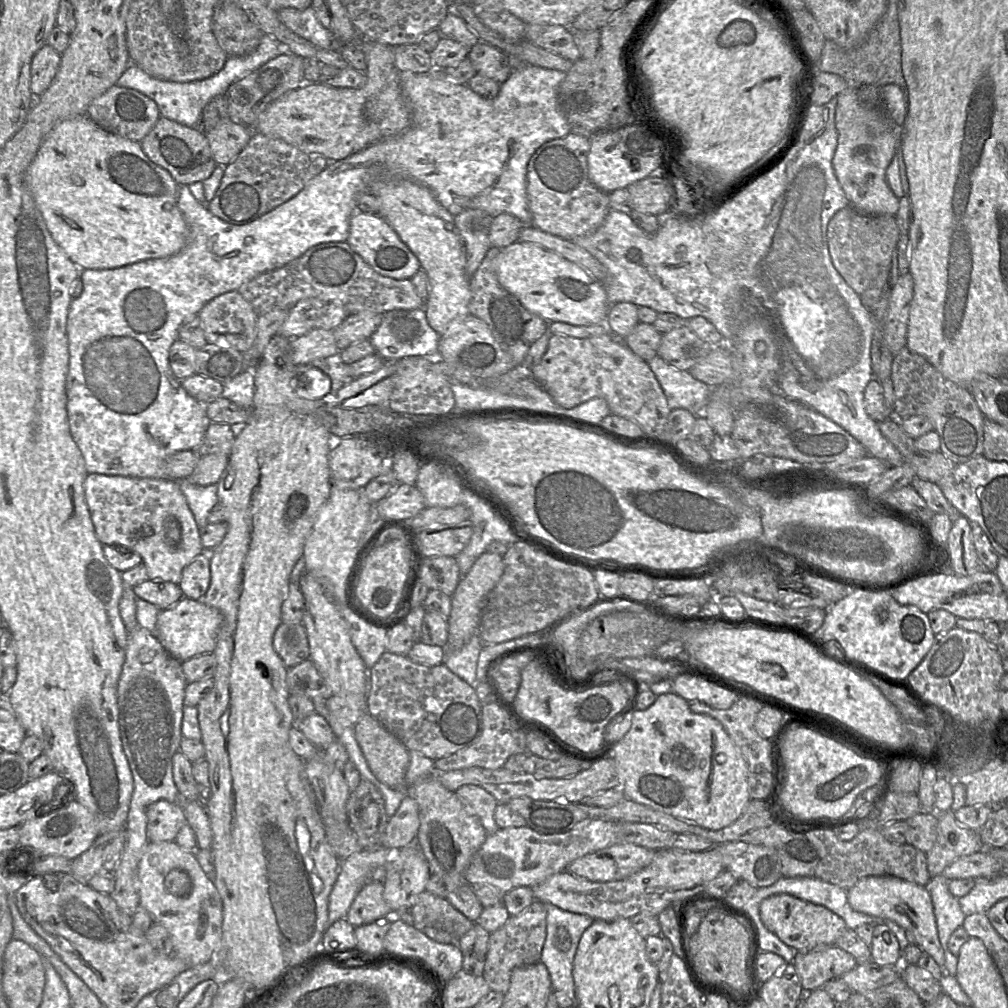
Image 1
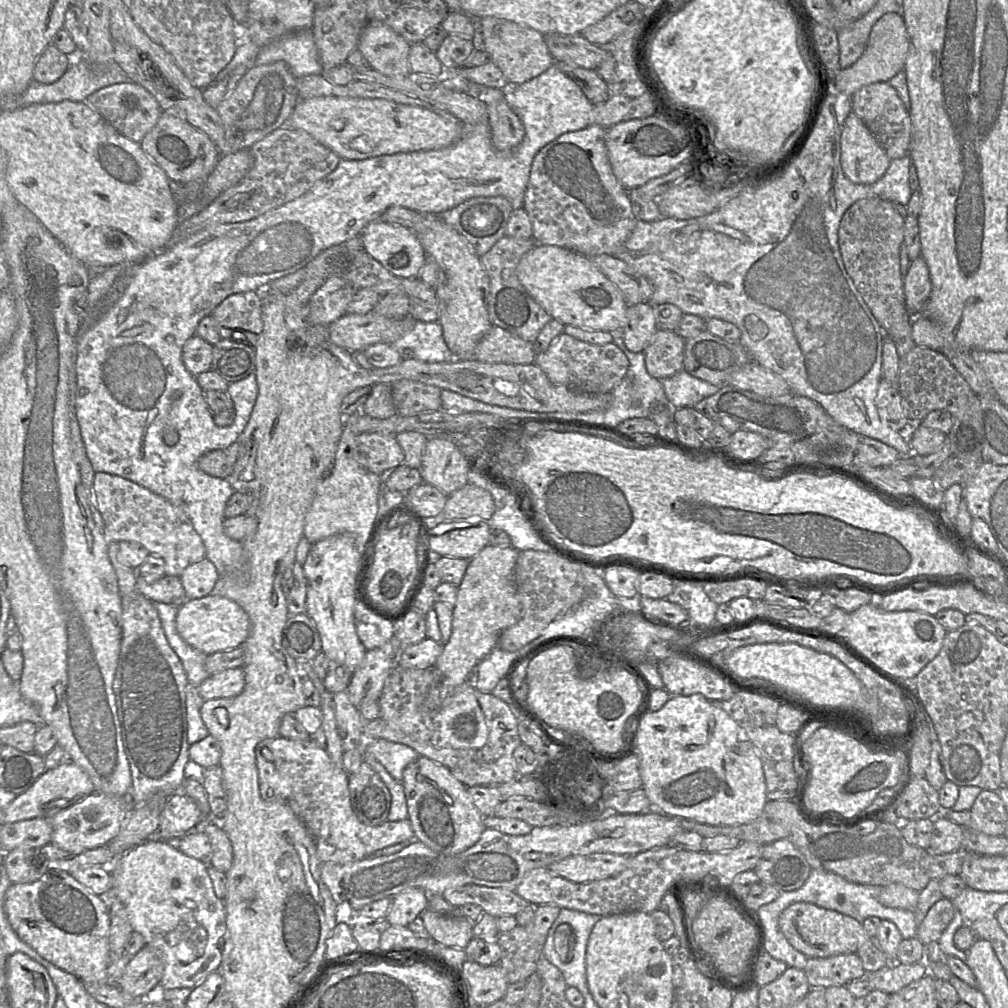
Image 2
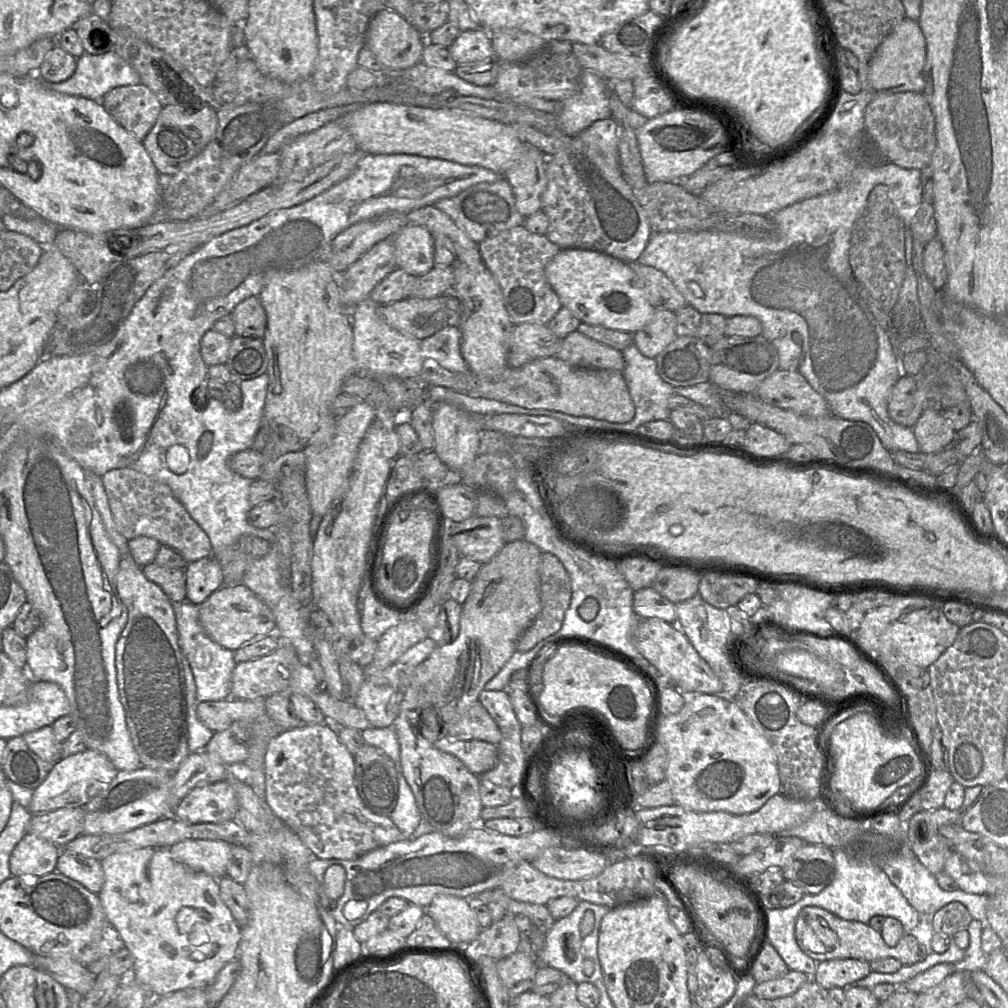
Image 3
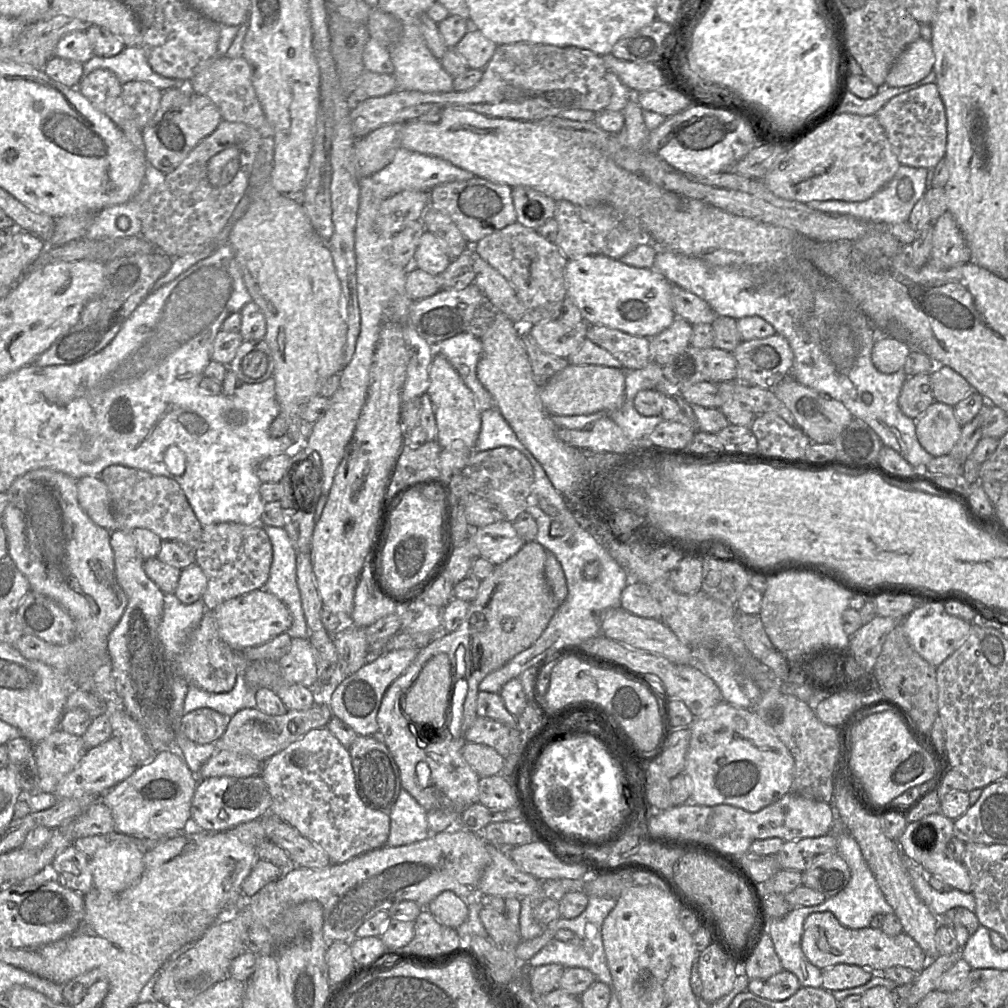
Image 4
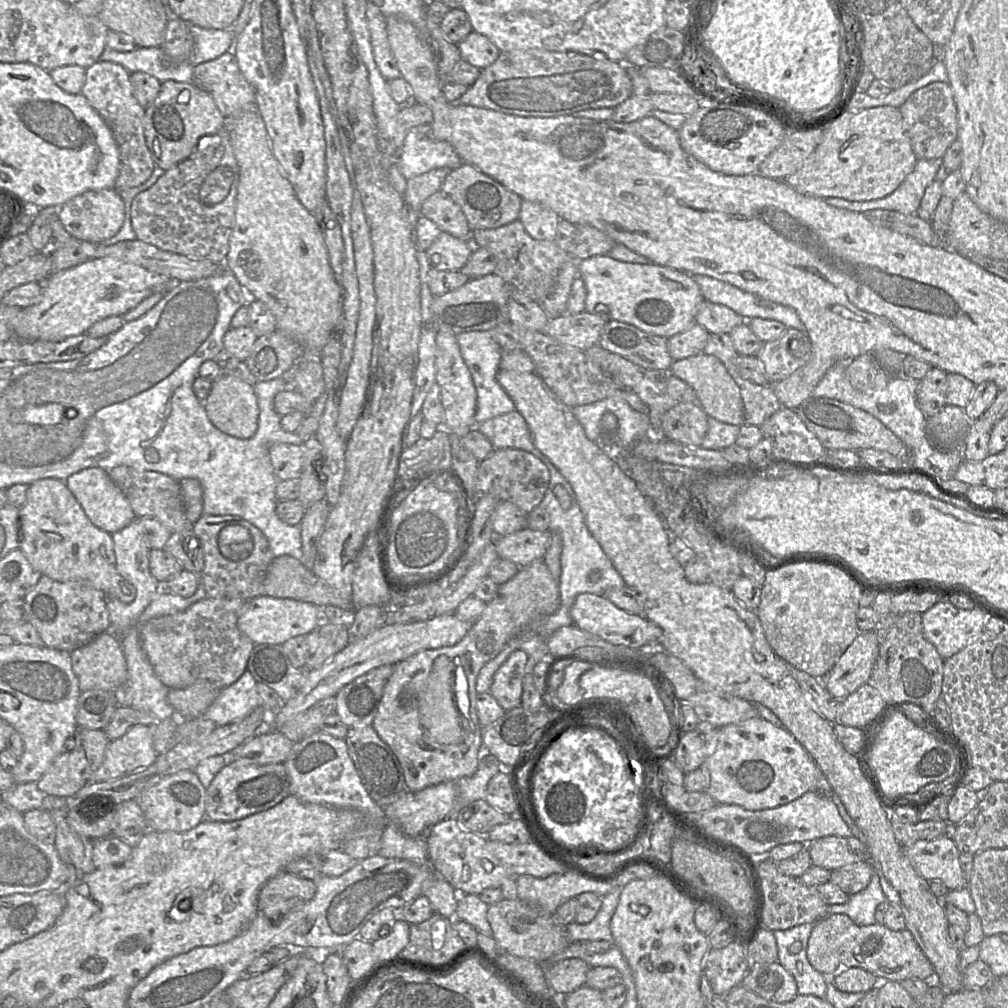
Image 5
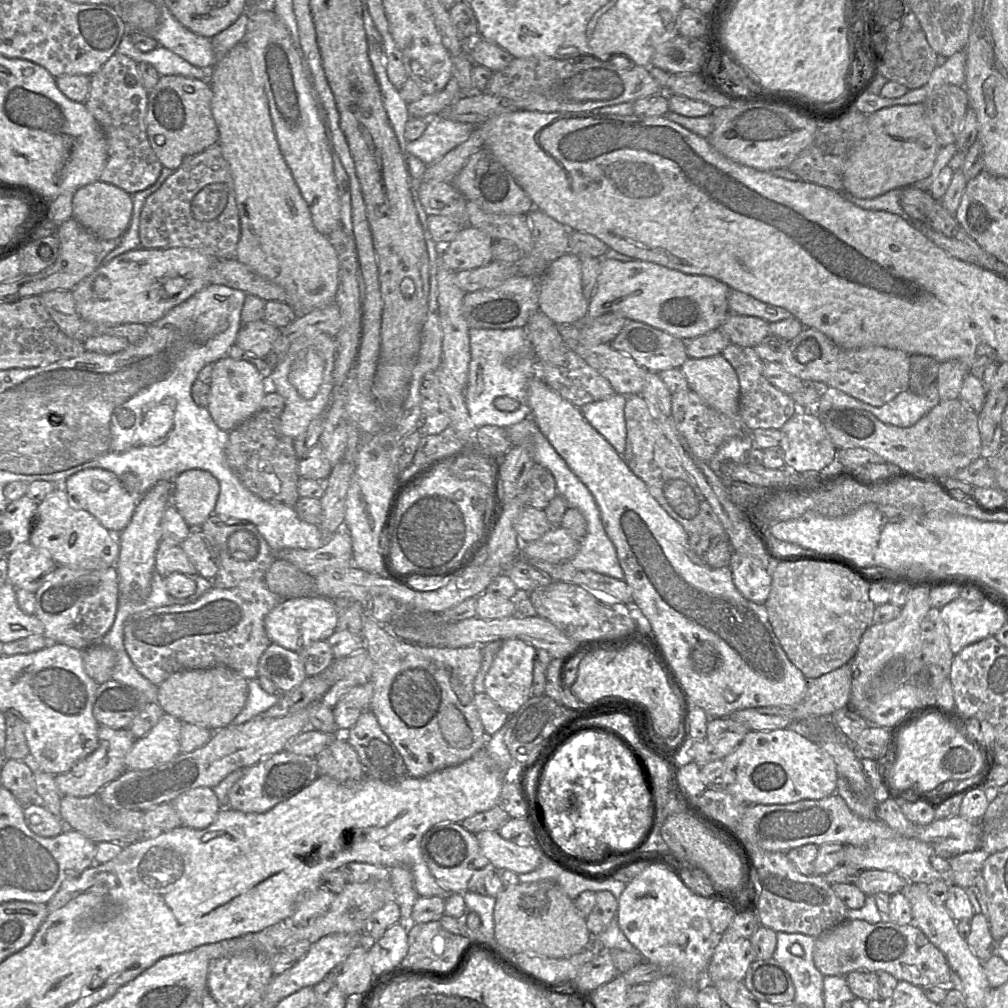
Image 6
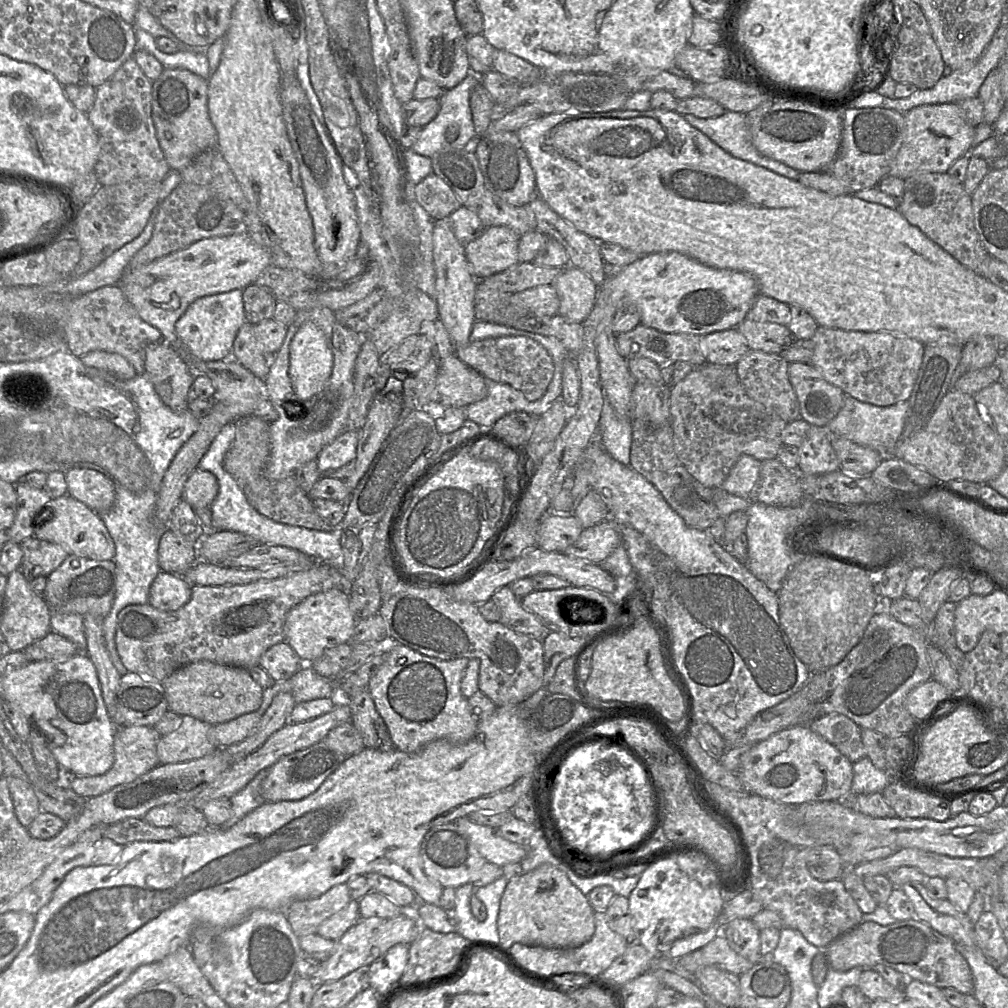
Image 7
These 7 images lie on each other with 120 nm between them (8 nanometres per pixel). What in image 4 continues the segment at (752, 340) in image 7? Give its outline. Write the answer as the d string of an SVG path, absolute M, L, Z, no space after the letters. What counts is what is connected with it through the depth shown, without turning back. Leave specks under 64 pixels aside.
M672 284L671 303L677 317L682 317L692 325L712 324L717 314L711 306L696 294Z

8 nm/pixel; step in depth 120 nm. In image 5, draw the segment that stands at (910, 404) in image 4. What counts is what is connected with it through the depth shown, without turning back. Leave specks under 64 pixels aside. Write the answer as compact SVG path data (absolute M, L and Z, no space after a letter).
M932 368L919 381L917 405L926 418L938 413L946 405L947 375L939 368Z

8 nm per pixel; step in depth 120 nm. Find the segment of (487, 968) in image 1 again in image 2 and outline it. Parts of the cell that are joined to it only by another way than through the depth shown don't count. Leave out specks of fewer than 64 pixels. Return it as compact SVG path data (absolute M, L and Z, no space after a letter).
M552 904L539 905L535 907L533 921L527 926L517 925L509 932L503 932L498 938L498 945L501 948L501 959L499 965L506 971L509 984L527 979L536 972L537 963L543 953L547 934L553 922L557 919L560 907Z

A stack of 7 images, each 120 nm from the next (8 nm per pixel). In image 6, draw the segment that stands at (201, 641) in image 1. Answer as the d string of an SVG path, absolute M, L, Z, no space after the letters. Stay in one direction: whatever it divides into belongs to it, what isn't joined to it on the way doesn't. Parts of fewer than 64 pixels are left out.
M309 596L282 600L265 617L264 626L272 643L299 652L316 641L326 639L336 631L338 614L333 600L323 596Z

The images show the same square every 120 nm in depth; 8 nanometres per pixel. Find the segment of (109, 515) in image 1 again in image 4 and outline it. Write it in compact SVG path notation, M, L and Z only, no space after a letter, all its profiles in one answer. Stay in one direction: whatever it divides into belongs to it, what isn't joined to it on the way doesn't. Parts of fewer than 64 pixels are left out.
M123 465L106 467L99 476L106 483L114 512L119 522L119 529L133 531L136 528L150 529L163 540L172 540L195 547L202 534L202 525L192 510L180 485L173 479L154 475L149 472Z

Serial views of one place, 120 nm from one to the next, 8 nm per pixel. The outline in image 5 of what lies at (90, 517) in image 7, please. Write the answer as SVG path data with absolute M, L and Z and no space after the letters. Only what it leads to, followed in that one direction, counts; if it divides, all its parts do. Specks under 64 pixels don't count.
M46 478L30 484L26 494L26 502L19 511L19 526L19 549L32 567L43 576L59 582L86 582L103 591L107 597L116 597L124 603L134 601L136 597L135 587L125 580L116 569L112 535L90 521L64 481Z

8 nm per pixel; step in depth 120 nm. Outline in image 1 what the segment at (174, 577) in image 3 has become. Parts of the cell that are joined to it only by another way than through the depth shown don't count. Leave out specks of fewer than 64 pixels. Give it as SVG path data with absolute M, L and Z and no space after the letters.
M145 580L132 587L136 597L156 605L160 610L175 605L184 596L178 584Z

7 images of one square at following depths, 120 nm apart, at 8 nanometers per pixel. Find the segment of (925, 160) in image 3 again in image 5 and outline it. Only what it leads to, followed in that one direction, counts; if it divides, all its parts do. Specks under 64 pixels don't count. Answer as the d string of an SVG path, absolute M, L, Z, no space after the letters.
M932 82L914 92L900 107L904 128L918 160L942 158L957 139L958 115L949 83Z

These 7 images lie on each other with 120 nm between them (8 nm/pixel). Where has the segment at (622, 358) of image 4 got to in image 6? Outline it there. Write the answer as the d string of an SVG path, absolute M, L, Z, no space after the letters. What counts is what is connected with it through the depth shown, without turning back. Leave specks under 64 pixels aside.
M626 319L619 334L609 343L616 351L631 356L640 366L647 371L662 372L671 368L680 368L687 360L685 341L654 328L643 322Z

